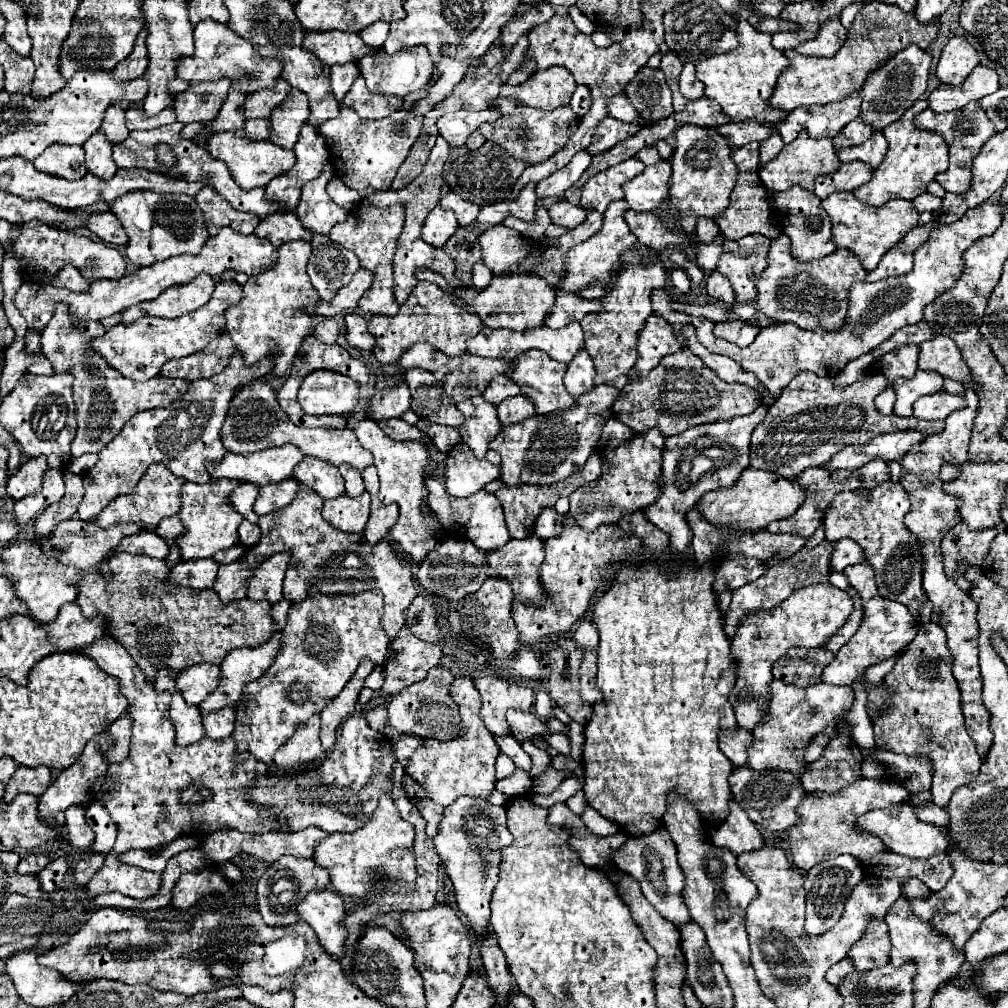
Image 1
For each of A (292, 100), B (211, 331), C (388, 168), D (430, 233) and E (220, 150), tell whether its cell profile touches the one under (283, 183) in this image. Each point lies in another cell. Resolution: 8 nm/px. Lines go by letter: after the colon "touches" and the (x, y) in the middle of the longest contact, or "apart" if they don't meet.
A: touches (299, 135)
B: apart
C: touches (325, 142)
D: apart
E: touches (283, 171)

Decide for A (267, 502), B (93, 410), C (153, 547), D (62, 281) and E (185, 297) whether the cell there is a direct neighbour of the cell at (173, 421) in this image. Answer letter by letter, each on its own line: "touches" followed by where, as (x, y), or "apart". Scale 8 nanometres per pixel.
A: apart
B: touches (141, 411)
C: apart
D: apart
E: apart

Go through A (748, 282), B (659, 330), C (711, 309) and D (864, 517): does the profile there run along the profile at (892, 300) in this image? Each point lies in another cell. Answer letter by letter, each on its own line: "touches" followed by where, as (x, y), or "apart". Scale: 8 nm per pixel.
A: apart
B: touches (668, 323)
C: touches (687, 313)
D: apart

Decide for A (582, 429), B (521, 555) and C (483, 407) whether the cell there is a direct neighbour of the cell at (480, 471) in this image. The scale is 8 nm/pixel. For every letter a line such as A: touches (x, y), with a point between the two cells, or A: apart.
A: touches (500, 460)
B: apart
C: touches (472, 451)

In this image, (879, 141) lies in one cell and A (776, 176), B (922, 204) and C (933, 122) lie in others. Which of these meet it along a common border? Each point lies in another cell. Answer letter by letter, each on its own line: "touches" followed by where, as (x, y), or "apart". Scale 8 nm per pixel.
A: touches (837, 156)
B: apart
C: apart

